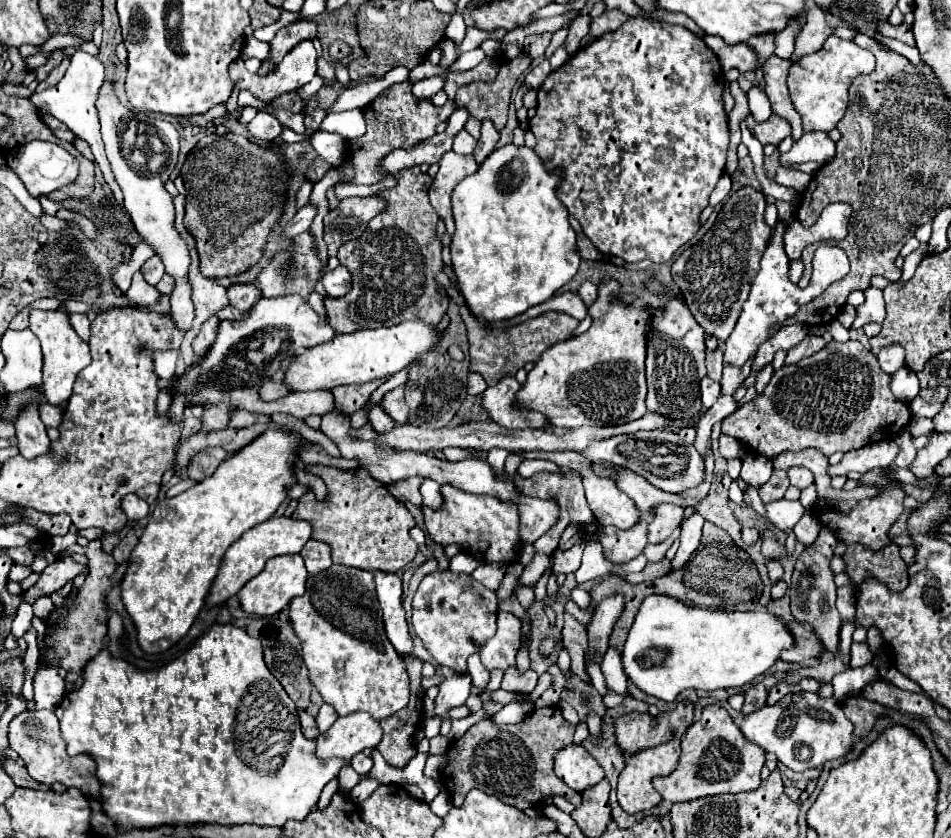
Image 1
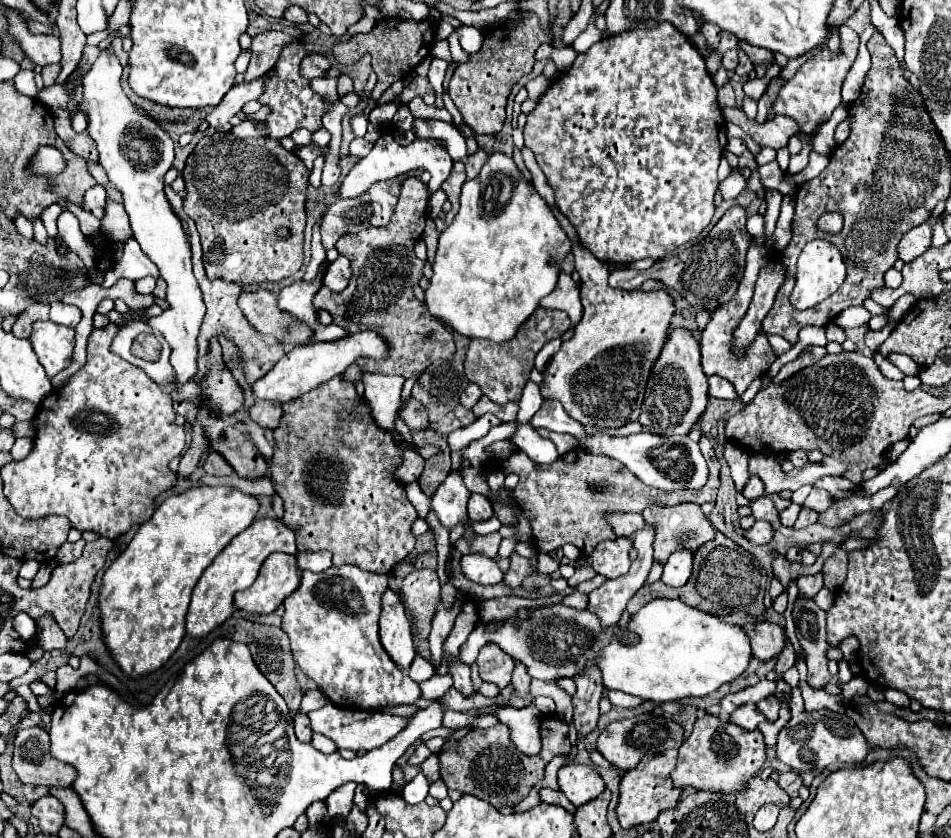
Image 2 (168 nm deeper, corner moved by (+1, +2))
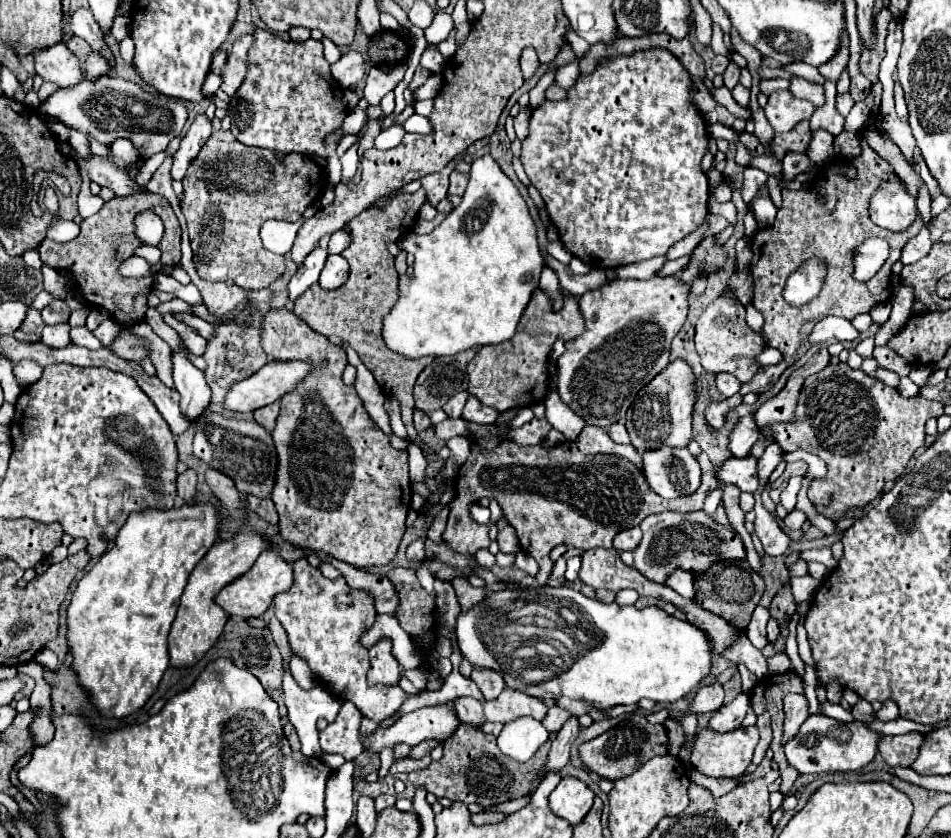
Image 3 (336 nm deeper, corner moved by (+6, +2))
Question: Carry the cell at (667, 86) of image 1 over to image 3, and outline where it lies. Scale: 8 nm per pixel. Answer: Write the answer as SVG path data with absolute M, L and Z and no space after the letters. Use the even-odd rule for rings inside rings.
M650 48L650 50L642 50L636 52L634 56L618 56L614 60L602 62L594 74L590 76L580 76L576 86L568 90L568 98L560 100L560 102L550 102L546 100L542 106L538 106L532 112L530 118L530 136L522 142L522 164L524 170L532 182L532 186L542 194L548 216L552 220L552 224L558 228L560 240L564 244L564 248L574 254L576 258L580 258L584 264L588 264L590 268L600 268L600 270L608 270L608 268L620 268L626 264L634 264L646 258L654 258L654 256L662 256L668 252L668 248L672 244L676 244L678 240L682 240L686 234L690 234L692 230L696 230L706 212L708 212L708 178L700 168L702 156L708 152L708 124L706 120L700 116L698 108L692 104L690 98L690 86L692 80L688 76L688 72L682 68L682 64L666 50L660 48Z

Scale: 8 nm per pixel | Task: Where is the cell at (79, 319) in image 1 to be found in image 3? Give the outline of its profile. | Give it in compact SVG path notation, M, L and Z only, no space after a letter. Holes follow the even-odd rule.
M52 300L44 310L42 310L42 318L46 324L60 324L60 322L68 322L70 316L70 308L64 300Z

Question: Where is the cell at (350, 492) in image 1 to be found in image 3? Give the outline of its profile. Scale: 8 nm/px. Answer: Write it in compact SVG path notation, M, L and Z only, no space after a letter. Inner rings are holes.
M286 308L268 312L260 336L262 348L270 360L306 360L308 364L322 364L322 360L326 360L326 368L314 368L294 392L282 396L282 410L272 432L278 452L278 474L272 500L280 516L280 536L290 544L322 550L356 568L390 564L406 530L404 522L410 510L412 490L408 480L408 452L390 446L388 436L368 416L356 388L342 382L342 370L348 362L346 352L340 346L314 332Z

